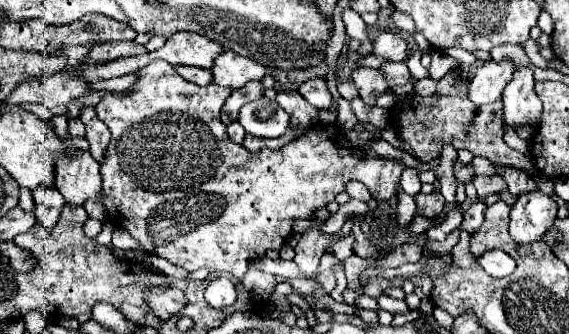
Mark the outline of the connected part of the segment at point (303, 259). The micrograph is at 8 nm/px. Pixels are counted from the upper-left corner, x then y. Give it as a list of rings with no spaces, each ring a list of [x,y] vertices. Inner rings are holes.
[[[311,229],[301,235],[301,241],[295,247],[295,263],[299,265],[299,271],[303,277],[313,279],[313,275],[319,269],[319,259],[325,253],[325,247],[333,241],[341,239],[339,235],[325,235],[319,229]]]

